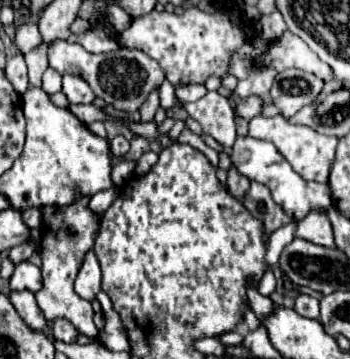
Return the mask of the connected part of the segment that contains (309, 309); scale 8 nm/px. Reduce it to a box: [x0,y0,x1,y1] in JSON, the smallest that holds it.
[294,294,320,320]

